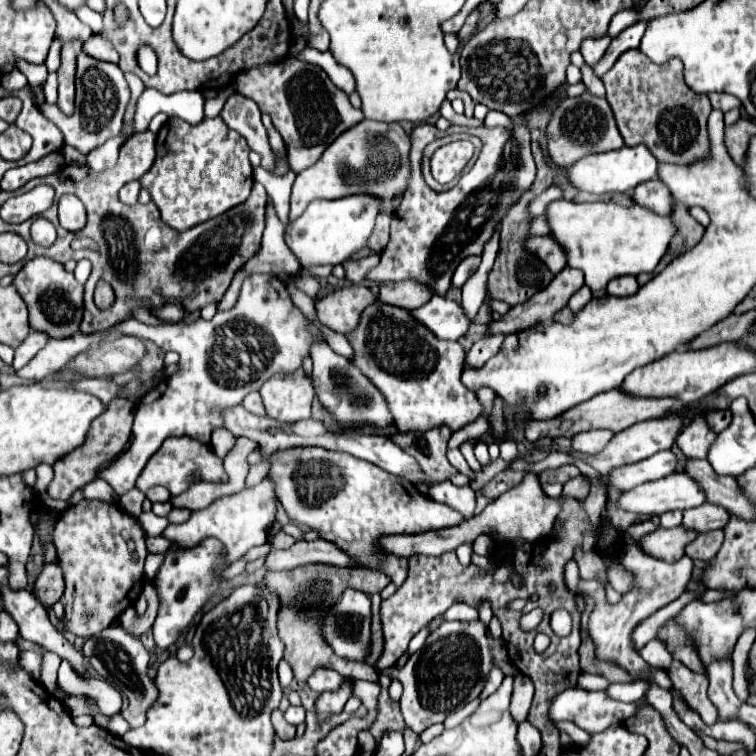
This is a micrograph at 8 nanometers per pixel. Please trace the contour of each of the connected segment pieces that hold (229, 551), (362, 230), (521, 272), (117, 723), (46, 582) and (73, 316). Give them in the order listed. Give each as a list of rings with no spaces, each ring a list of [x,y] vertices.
[[[265,477],[255,487],[243,489],[243,491],[239,491],[235,495],[229,495],[229,497],[221,497],[205,509],[193,511],[189,521],[185,521],[181,525],[169,525],[163,531],[163,537],[169,539],[177,549],[183,549],[183,551],[193,549],[195,545],[199,545],[207,537],[215,537],[223,545],[223,551],[221,551],[223,561],[227,561],[227,565],[231,565],[251,547],[265,545],[267,529],[275,523],[275,515],[277,515],[275,485],[271,483],[269,477]]]
[[[351,195],[343,199],[317,199],[307,205],[301,217],[291,221],[285,231],[285,243],[299,259],[303,269],[315,265],[337,265],[355,257],[365,245],[379,215],[379,201],[369,195]]]
[[[531,143],[531,151],[533,151],[533,159],[537,163],[537,179],[535,179],[533,187],[527,189],[521,195],[521,199],[509,209],[507,217],[503,219],[503,223],[501,223],[501,247],[499,247],[495,265],[489,271],[489,277],[487,277],[487,295],[491,299],[505,301],[509,307],[515,307],[519,303],[525,303],[533,293],[537,293],[543,287],[547,287],[547,283],[551,283],[551,279],[553,279],[551,271],[543,263],[539,263],[539,259],[535,259],[533,255],[529,255],[529,253],[523,251],[523,239],[527,237],[527,231],[529,231],[529,225],[531,225],[531,217],[527,213],[527,205],[529,205],[529,201],[535,195],[543,193],[551,185],[551,181],[553,181],[553,171],[545,163],[539,145],[537,143]]]
[[[111,715],[111,719],[109,719],[109,727],[107,727],[111,733],[115,733],[115,735],[119,735],[119,737],[123,737],[127,731],[129,731],[129,727],[127,727],[127,721],[121,717],[121,715]]]
[[[51,563],[41,571],[37,581],[33,583],[33,595],[45,607],[51,607],[53,603],[49,601],[57,601],[63,595],[63,575],[57,563]]]
[[[35,257],[15,275],[13,285],[29,309],[29,323],[33,329],[45,331],[55,339],[69,337],[79,329],[83,319],[83,285],[77,283],[73,273],[69,273],[61,263],[49,257]]]

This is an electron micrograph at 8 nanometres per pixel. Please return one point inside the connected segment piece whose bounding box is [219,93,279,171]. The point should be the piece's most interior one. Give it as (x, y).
(241, 114)

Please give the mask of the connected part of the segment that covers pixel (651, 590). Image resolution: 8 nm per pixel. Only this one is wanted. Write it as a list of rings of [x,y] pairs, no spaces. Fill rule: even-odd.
[[[711,531],[711,533],[697,535],[685,547],[685,555],[687,557],[681,557],[675,563],[665,563],[665,561],[659,561],[659,559],[649,559],[649,555],[643,555],[643,551],[639,551],[637,541],[629,539],[623,545],[623,549],[621,549],[621,565],[623,565],[625,573],[629,573],[633,577],[633,589],[623,593],[621,601],[615,603],[615,605],[607,601],[605,589],[599,583],[587,581],[587,579],[581,579],[581,577],[573,577],[571,591],[583,591],[583,593],[591,595],[593,601],[595,601],[595,607],[593,607],[593,611],[589,615],[589,633],[591,633],[595,645],[597,645],[597,657],[623,665],[635,679],[639,679],[639,677],[643,677],[647,673],[653,673],[655,683],[661,683],[665,689],[669,689],[671,687],[669,675],[665,671],[651,669],[641,659],[641,655],[637,655],[635,649],[631,647],[631,627],[635,627],[635,623],[643,621],[645,615],[655,613],[659,607],[671,603],[673,599],[677,599],[685,591],[685,585],[687,585],[687,581],[691,577],[691,569],[693,569],[693,563],[691,563],[689,557],[701,559],[701,561],[709,561],[711,557],[717,555],[721,543],[723,543],[723,531]]]

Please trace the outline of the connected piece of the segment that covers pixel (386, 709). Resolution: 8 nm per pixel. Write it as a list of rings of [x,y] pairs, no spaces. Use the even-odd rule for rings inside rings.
[[[383,689],[377,699],[377,717],[375,717],[373,725],[369,727],[369,731],[377,741],[381,739],[381,735],[385,731],[405,731],[403,717],[399,715],[399,705],[389,701],[387,689]]]

